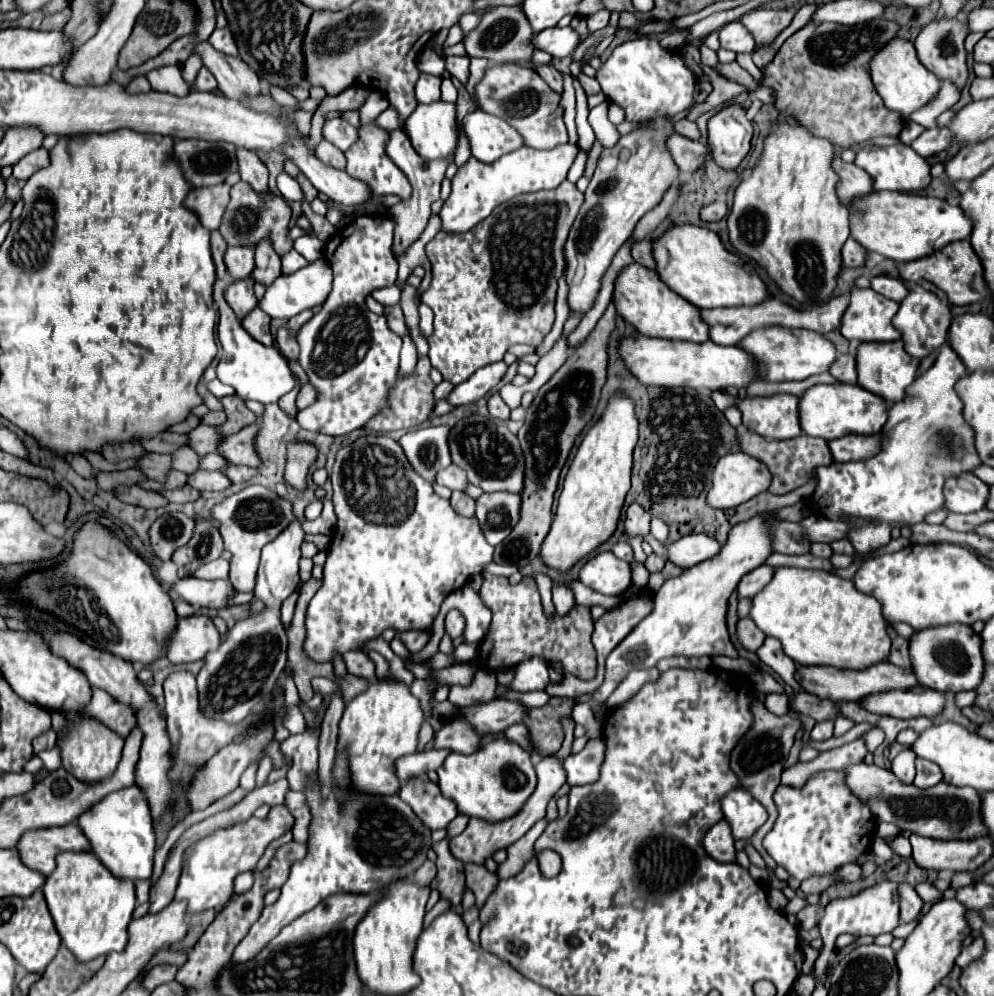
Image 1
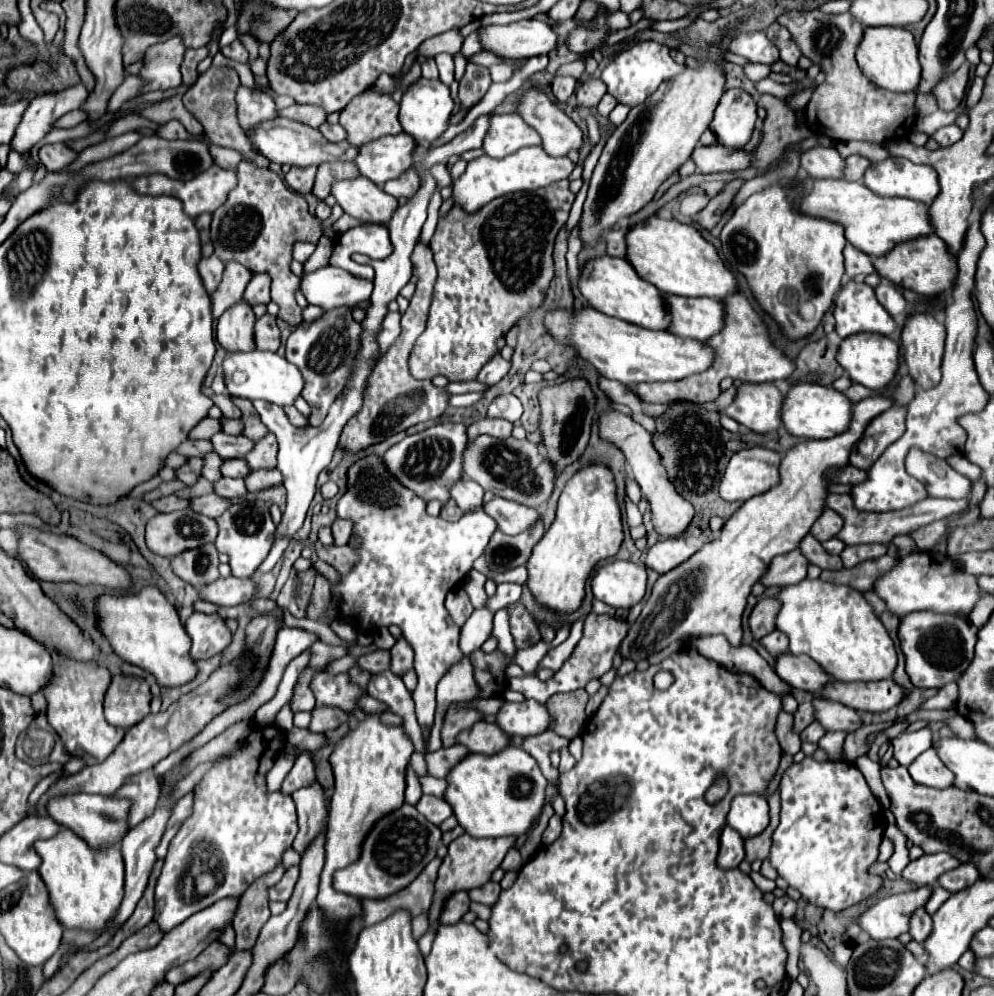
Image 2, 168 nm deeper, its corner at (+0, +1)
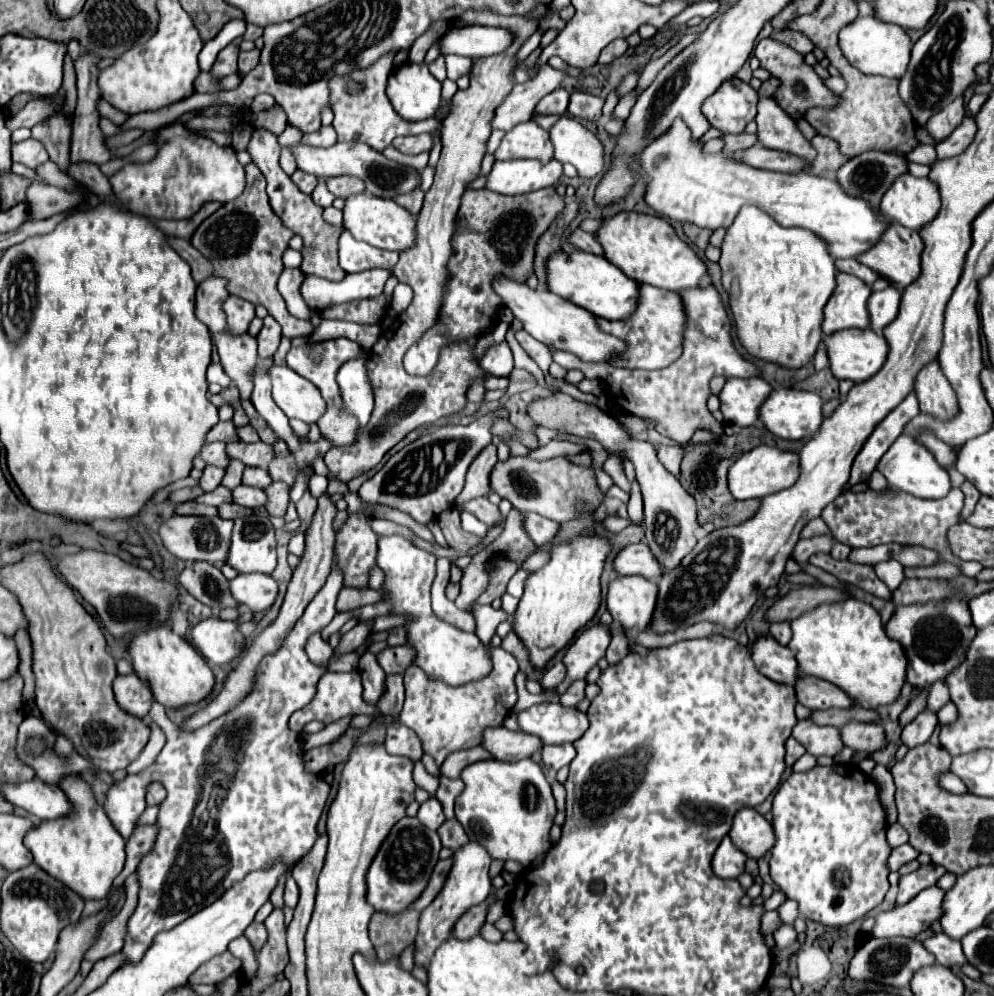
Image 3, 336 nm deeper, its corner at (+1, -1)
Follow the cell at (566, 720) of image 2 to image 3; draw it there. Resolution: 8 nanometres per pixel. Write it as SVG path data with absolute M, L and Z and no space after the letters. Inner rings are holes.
M586 682L572 684L572 688L568 688L568 692L562 694L560 704L566 706L566 708L576 708L576 706L586 698L586 696L584 696L584 688L586 688Z

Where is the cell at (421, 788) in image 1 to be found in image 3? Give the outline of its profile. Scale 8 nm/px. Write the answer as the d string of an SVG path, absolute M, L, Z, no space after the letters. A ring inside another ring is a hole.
M436 798L426 800L426 802L420 806L420 810L418 810L418 820L420 820L424 826L428 826L428 828L438 830L438 828L442 826L442 822L444 822L442 804L440 804Z

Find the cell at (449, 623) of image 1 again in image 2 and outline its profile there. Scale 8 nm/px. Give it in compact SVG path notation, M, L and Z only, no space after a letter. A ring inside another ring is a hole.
M457 588L457 590L451 590L447 594L447 600L445 600L445 606L451 614L451 618L455 620L457 626L463 626L465 620L473 614L473 606L469 602L469 596L463 588Z

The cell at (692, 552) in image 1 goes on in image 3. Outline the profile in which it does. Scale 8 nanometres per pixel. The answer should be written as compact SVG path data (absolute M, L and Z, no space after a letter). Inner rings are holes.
M646 542L626 546L614 558L614 568L620 574L640 574L648 580L658 580L664 574L664 564L652 554Z

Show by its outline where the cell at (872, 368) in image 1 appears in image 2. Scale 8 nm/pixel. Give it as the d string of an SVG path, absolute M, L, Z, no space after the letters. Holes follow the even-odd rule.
M853 334L841 342L837 362L853 382L871 390L881 390L897 374L899 342L893 340L891 336L881 336L881 334Z

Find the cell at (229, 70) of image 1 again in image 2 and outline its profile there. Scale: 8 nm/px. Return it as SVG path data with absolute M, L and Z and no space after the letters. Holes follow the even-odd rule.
M241 86L237 90L237 106L239 106L237 108L239 124L243 126L243 130L253 130L257 122L277 118L273 98L259 90L247 90L245 86Z

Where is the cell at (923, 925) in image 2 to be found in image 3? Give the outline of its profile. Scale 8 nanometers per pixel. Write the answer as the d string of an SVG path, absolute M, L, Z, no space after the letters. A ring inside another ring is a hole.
M934 932L934 936L926 938L922 944L924 944L924 948L928 948L928 952L932 952L936 956L936 962L942 966L954 968L954 966L960 966L966 962L960 942L948 940L948 936L944 936L942 932Z

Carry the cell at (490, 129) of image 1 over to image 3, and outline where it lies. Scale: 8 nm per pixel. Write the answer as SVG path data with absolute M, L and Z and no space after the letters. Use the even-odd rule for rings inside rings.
M528 120L516 124L508 130L494 152L496 160L514 160L514 158L538 158L548 162L552 158L552 144L548 132L540 128L536 122Z

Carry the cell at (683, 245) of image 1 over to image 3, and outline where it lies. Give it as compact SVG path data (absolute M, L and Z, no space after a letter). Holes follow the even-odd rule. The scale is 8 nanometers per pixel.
M620 212L614 218L604 220L598 236L604 240L604 256L638 284L650 284L680 294L682 290L700 288L702 282L708 280L706 262L678 238L674 228L662 216Z

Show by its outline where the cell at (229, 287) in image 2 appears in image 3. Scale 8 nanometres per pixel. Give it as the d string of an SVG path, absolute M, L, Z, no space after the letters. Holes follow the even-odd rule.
M212 276L198 286L196 292L196 318L204 322L216 338L226 328L226 314L222 304L230 296L228 280Z

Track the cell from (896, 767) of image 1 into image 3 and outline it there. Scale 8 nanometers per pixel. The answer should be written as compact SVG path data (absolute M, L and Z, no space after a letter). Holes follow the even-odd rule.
M920 712L904 730L902 730L902 744L908 748L916 748L930 740L934 728L938 724L938 718L934 712Z

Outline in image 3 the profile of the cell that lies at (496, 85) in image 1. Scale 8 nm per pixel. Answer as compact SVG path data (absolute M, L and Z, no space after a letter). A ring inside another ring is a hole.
M560 116L550 128L550 140L554 144L554 158L562 164L570 162L578 174L592 178L604 172L604 150L600 140L578 120Z

